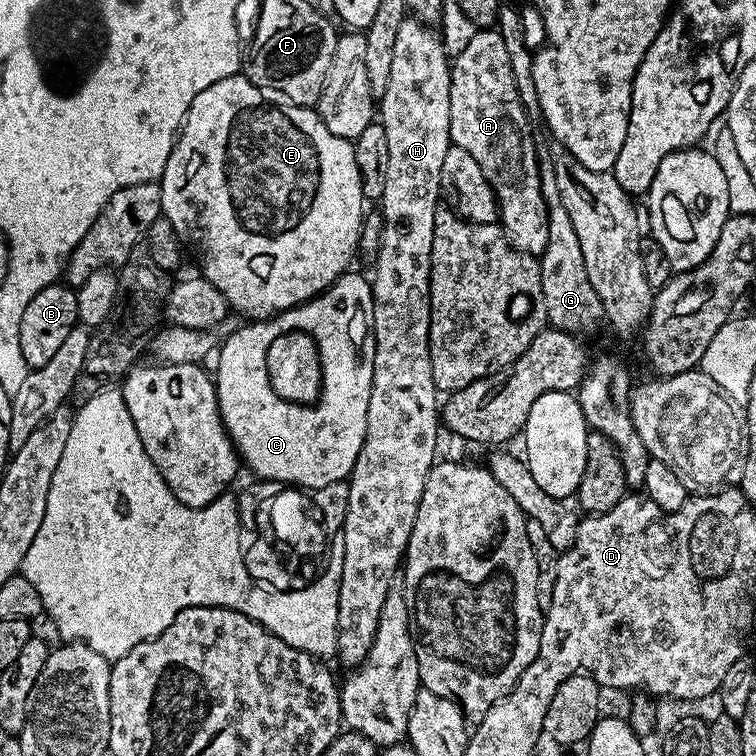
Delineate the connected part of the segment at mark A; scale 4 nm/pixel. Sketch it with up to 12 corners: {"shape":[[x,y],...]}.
{"shape":[[499,31],[451,61],[450,141],[512,246],[546,250],[537,137]]}

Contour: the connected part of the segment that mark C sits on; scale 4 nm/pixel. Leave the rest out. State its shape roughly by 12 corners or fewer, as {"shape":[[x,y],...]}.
{"shape":[[371,279],[223,337],[243,467],[347,481],[374,378]]}

